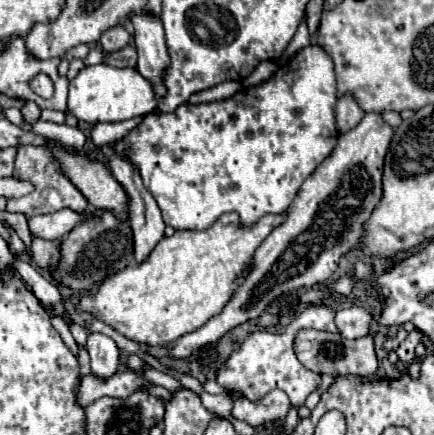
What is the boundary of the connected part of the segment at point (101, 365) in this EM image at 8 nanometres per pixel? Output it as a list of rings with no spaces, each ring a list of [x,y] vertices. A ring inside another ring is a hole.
[[[88,332],[86,348],[90,352],[94,374],[108,378],[120,368],[120,350],[110,336],[100,334],[100,332]]]

